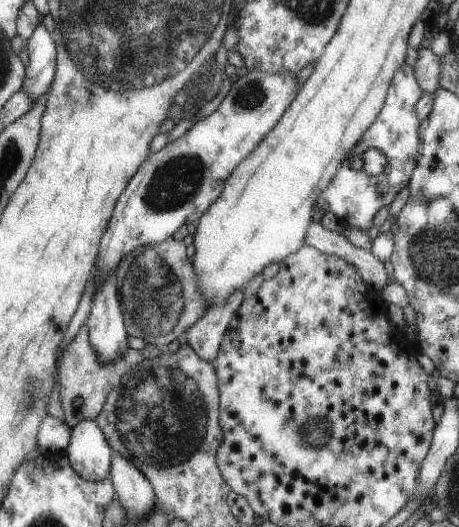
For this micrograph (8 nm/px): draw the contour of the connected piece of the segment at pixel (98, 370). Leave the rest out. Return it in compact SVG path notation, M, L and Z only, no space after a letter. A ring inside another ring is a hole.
M80 325L71 342L62 349L58 357L58 374L55 376L59 388L61 408L64 413L64 422L72 428L78 422L86 419L95 419L104 408L105 398L110 390L116 388L121 382L125 372L134 365L143 361L142 353L135 349L126 349L125 353L112 359L109 363L101 363L97 354L89 343L89 327ZM74 398L80 398L82 403L75 407L72 405Z

